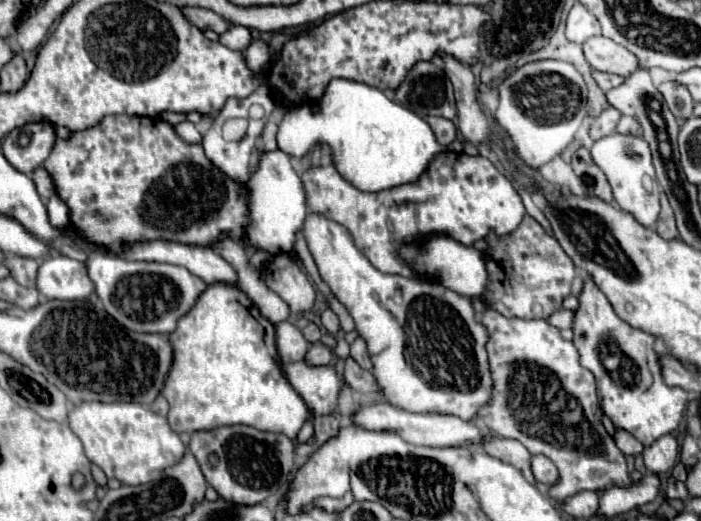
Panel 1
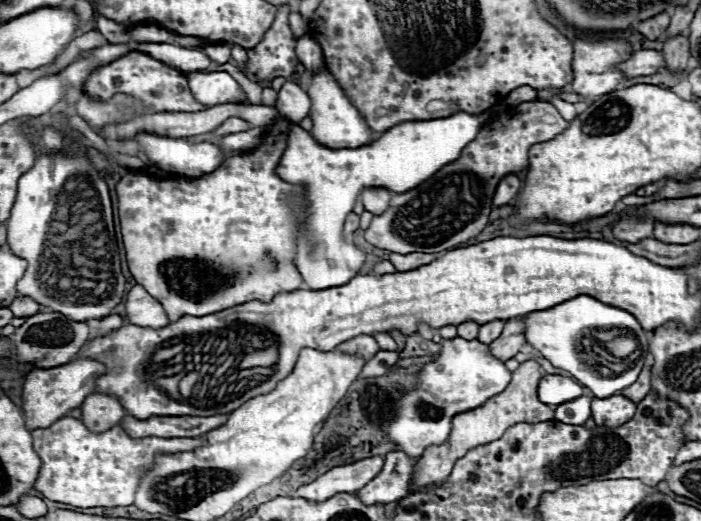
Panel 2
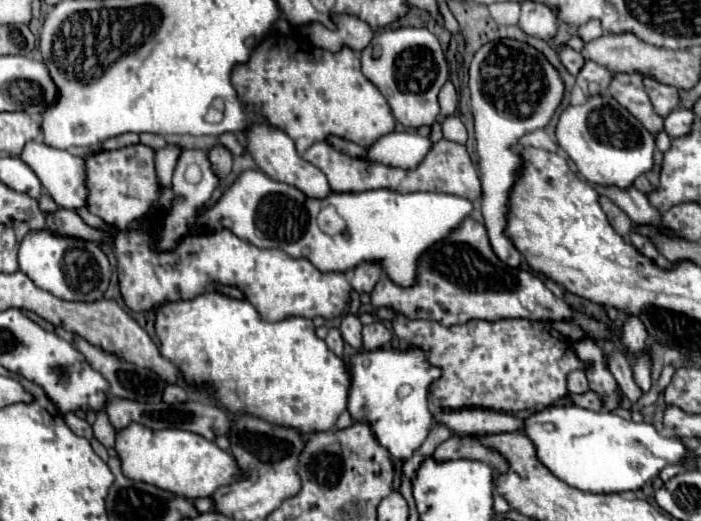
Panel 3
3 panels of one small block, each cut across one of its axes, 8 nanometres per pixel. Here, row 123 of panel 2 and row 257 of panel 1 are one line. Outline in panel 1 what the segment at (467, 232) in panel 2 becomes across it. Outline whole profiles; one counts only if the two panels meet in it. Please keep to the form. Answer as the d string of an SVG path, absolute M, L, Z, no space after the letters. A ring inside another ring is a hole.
M526 214L522 224L512 234L498 238L494 232L490 232L486 240L490 242L490 286L482 296L472 298L476 312L494 308L506 318L544 320L560 310L562 298L570 294L570 286L574 280L574 262L566 256L556 238L548 236L544 228ZM482 300L488 300L488 304L484 304Z

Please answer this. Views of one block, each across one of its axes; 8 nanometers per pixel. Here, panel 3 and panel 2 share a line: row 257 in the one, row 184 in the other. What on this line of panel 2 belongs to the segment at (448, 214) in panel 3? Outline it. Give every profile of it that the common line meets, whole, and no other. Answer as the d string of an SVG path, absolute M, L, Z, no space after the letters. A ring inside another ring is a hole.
M490 110L482 114L458 112L448 118L402 122L386 130L372 144L340 150L318 144L310 132L294 124L290 128L290 142L286 144L286 154L282 154L282 162L278 162L278 176L292 186L306 188L306 206L304 212L298 214L300 224L294 256L294 264L304 284L312 290L342 286L352 280L364 266L366 254L352 242L346 242L342 234L344 220L352 212L356 198L362 194L362 190L378 186L402 194L406 190L412 190L414 186L420 186L422 182L426 182L426 178L430 178L430 174L442 170L446 162L454 162L454 158L458 158L464 146L476 138L478 130L484 126L490 114Z

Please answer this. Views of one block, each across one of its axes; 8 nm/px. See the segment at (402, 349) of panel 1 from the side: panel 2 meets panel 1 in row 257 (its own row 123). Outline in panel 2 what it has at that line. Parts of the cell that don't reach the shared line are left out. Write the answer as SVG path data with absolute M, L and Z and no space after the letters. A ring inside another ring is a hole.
M326 68L320 70L316 76L312 76L308 96L312 102L312 106L310 106L310 118L314 122L312 134L318 144L322 144L326 148L358 148L358 146L364 146L364 144L370 144L376 140L378 134L366 126L360 112L350 104L350 100L344 96L344 92L336 84L334 76Z

